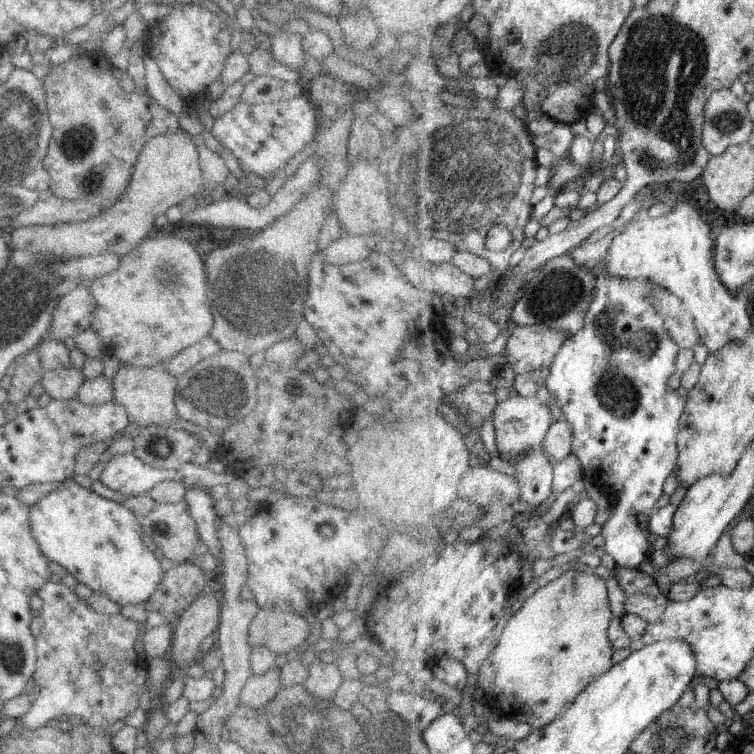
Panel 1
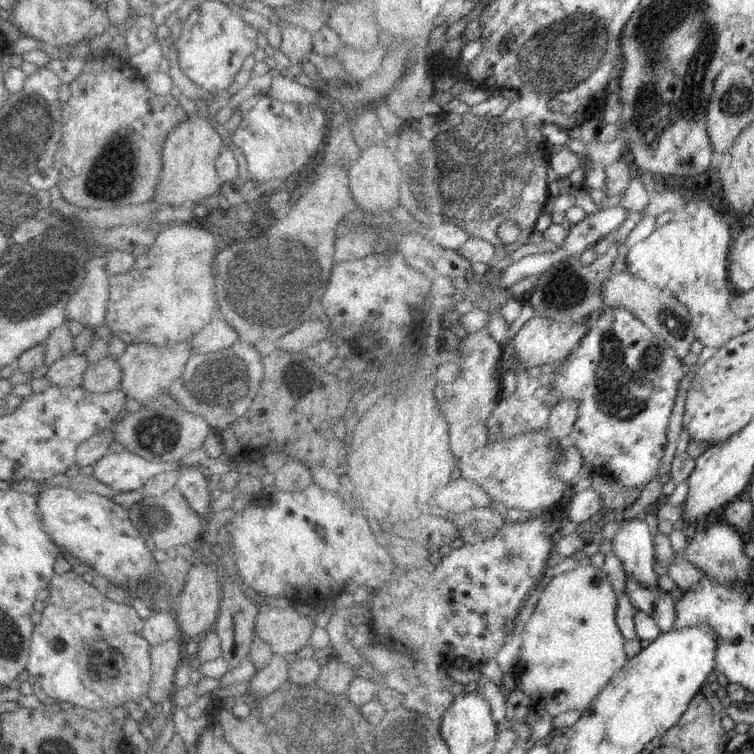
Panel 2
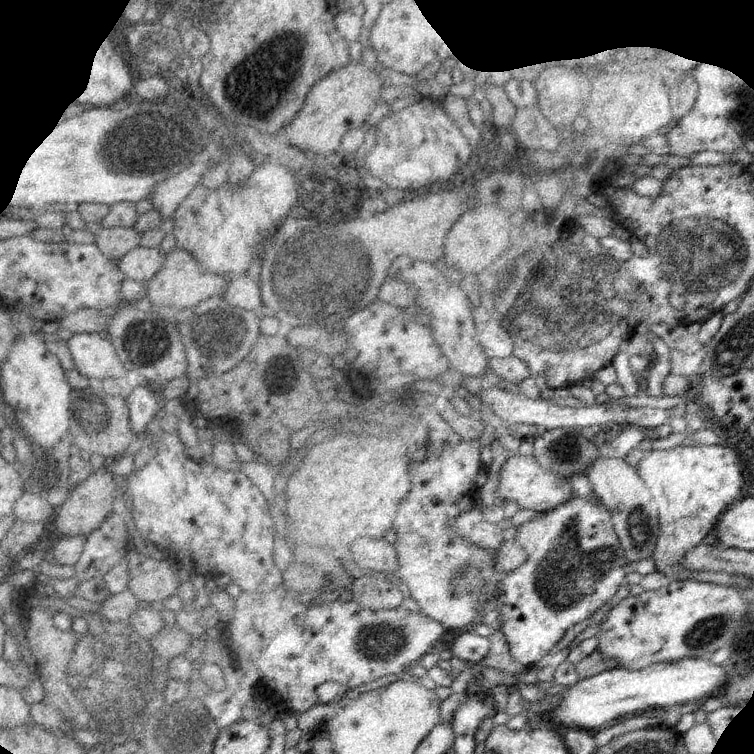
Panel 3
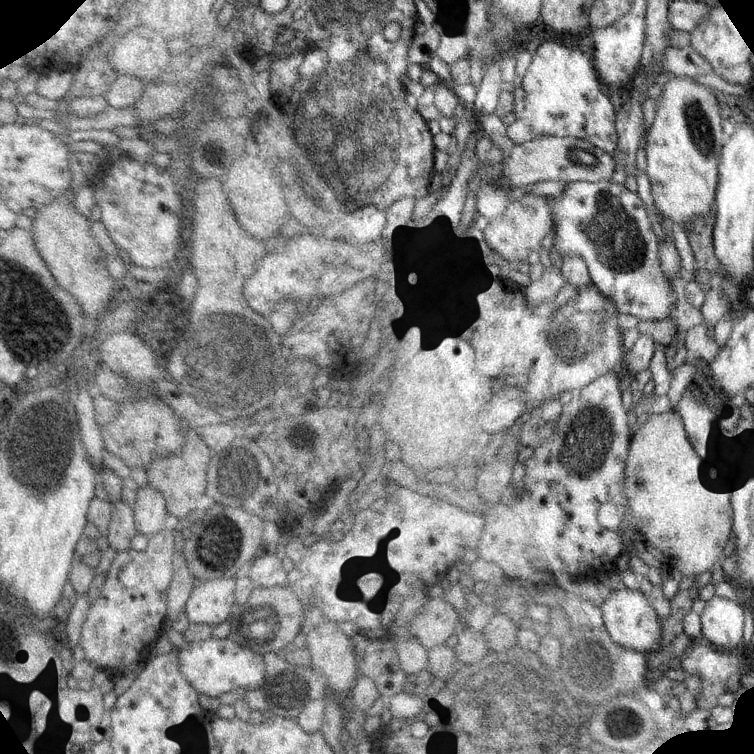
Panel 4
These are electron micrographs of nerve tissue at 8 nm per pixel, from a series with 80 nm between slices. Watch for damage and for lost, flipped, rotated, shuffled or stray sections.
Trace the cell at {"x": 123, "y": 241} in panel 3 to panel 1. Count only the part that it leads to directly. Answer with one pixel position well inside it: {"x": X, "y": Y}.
{"x": 57, "y": 384}

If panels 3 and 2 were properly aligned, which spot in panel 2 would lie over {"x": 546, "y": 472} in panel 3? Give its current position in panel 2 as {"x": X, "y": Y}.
{"x": 562, "y": 316}

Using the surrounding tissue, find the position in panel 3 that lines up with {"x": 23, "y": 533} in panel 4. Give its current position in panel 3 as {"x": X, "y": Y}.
{"x": 77, "y": 148}

